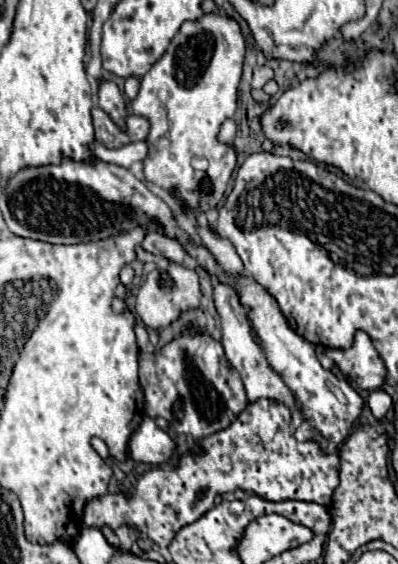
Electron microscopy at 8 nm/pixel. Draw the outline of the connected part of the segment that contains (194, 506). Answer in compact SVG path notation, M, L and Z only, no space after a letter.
M259 399L249 403L227 429L205 437L199 443L199 451L183 453L175 469L151 469L143 473L131 497L107 493L87 501L83 525L107 525L117 529L127 523L145 533L159 547L167 547L179 529L195 523L213 509L213 499L217 495L247 491L265 501L299 499L327 507L333 501L337 483L339 457L323 453L313 439L297 441L293 437L289 409L275 399Z

